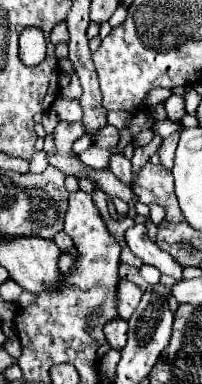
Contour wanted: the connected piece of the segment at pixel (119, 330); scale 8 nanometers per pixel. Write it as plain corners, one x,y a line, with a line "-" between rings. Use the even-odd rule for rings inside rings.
119,318
119,320
113,320
111,324
107,324
105,338
113,350
123,350
127,344
127,322

